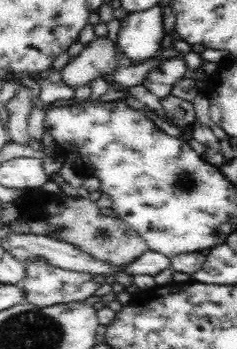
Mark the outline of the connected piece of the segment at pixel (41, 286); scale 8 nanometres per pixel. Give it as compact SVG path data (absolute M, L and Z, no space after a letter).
M28 260L23 262L27 269L27 276L16 285L25 293L27 302L37 307L53 307L55 304L81 303L89 297L95 296L95 291L103 284L102 280L83 272L63 271L61 268L51 267L43 260Z

